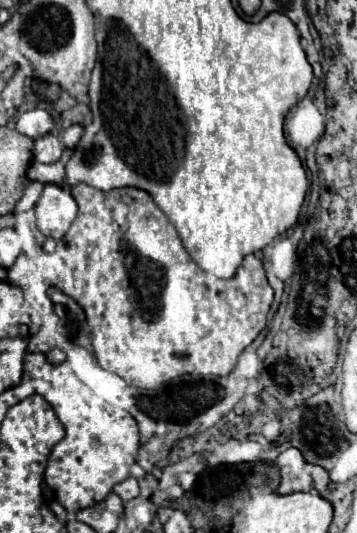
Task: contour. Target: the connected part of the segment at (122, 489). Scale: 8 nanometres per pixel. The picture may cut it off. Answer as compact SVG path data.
M128 478L128 480L124 480L124 482L120 482L120 484L116 484L116 488L114 488L114 492L126 502L126 500L132 500L132 498L136 498L138 494L140 494L140 488L138 488L138 480L136 478Z

